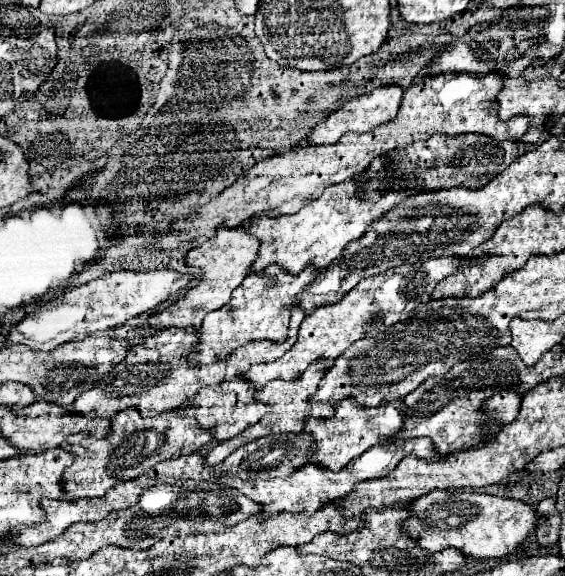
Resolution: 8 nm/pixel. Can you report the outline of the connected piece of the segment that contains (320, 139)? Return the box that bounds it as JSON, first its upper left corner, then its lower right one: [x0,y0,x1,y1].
[306,85,402,145]

